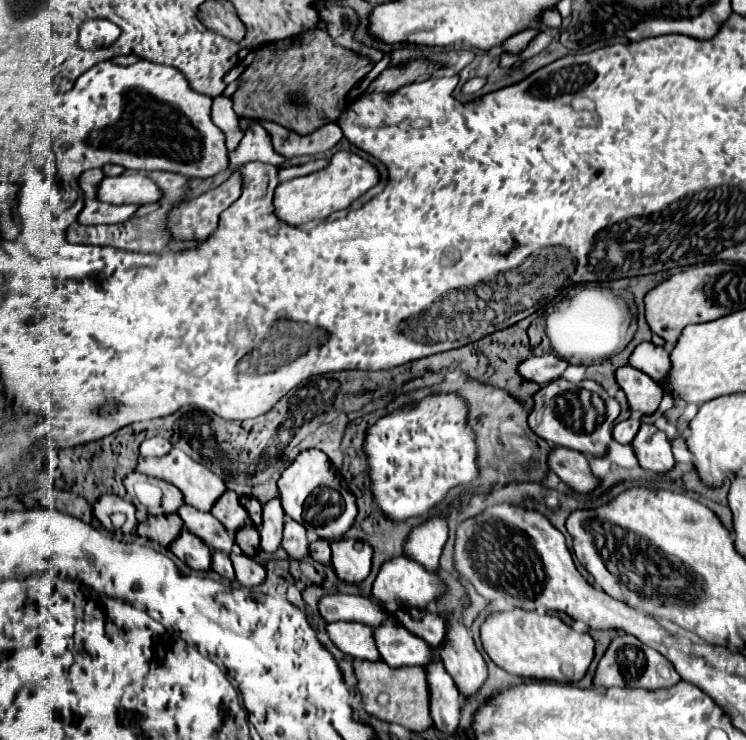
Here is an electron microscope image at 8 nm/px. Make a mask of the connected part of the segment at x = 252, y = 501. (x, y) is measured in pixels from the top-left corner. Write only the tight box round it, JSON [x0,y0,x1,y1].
[240,496,262,526]

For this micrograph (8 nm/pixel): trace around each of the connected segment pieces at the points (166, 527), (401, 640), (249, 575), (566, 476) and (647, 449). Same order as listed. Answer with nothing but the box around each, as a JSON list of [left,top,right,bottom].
[[136,514,182,546],[374,622,436,668],[230,552,266,586],[548,446,598,492],[632,424,674,472]]

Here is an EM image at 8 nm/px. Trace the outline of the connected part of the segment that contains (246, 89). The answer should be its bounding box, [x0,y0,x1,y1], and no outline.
[234,28,374,134]

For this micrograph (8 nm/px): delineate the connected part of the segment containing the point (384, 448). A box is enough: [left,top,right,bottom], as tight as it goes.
[364,394,478,520]

